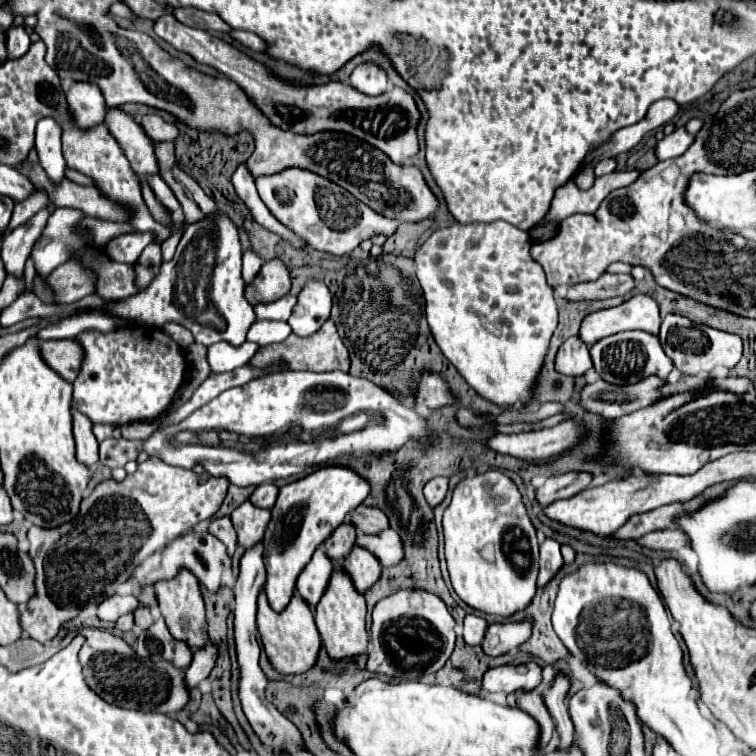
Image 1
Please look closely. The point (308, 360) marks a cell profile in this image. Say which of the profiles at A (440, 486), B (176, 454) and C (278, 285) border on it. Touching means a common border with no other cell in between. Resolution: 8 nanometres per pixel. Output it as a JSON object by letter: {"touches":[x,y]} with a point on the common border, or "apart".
{"A":"apart","B":{"touches":[313,371]},"C":"apart"}

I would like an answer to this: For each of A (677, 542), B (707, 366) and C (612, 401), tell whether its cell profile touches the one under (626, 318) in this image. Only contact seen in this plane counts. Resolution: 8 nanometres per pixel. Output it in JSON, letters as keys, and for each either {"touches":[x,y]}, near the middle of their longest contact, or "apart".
{"A":"apart","B":{"touches":[660,325]},"C":"apart"}

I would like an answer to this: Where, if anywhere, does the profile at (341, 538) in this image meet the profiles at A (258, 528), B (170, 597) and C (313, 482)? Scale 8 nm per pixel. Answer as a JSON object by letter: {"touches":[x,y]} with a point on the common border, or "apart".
{"A":"apart","B":"apart","C":{"touches":[335,529]}}

